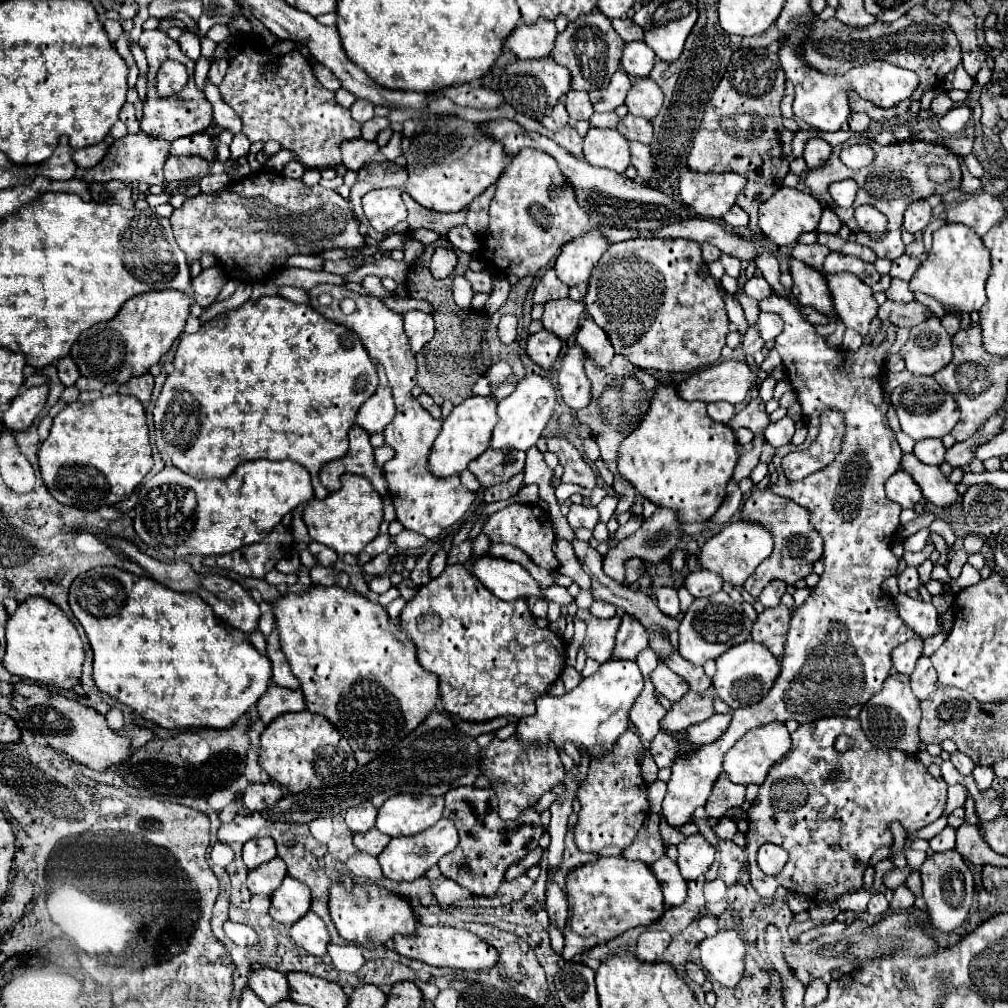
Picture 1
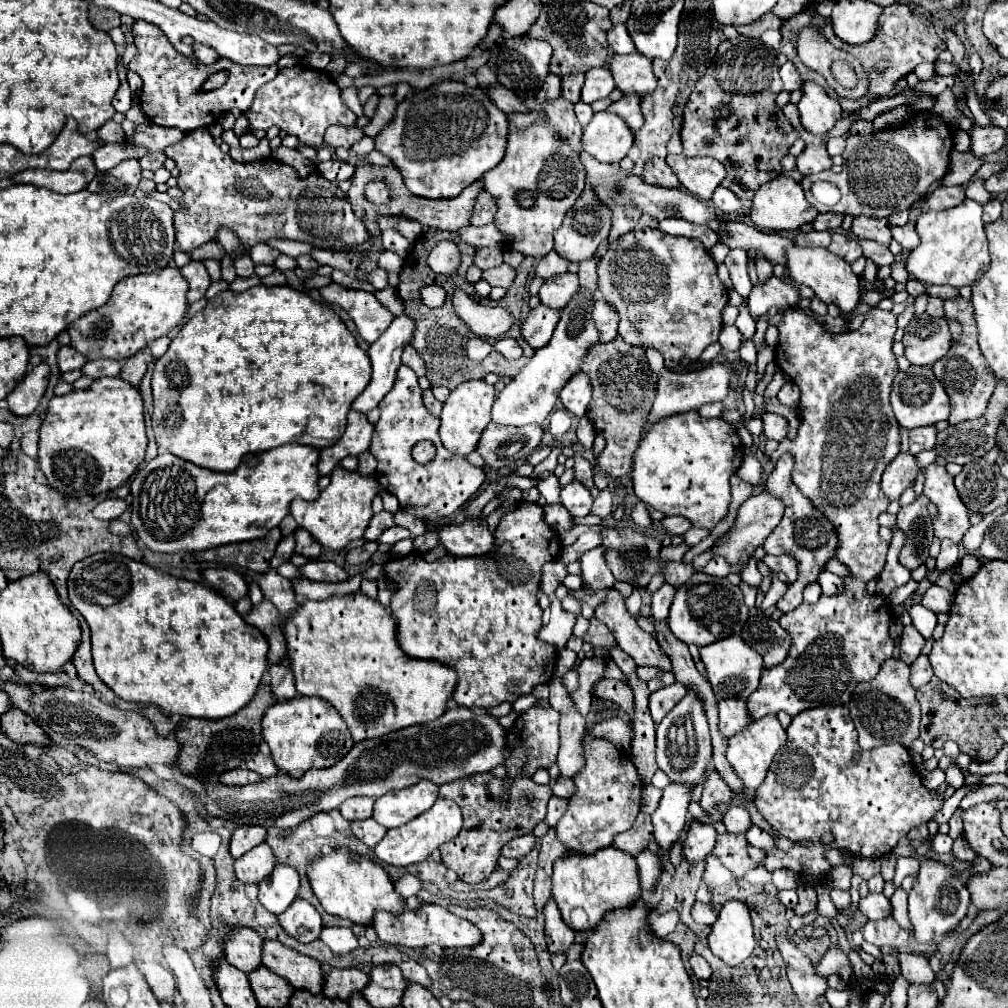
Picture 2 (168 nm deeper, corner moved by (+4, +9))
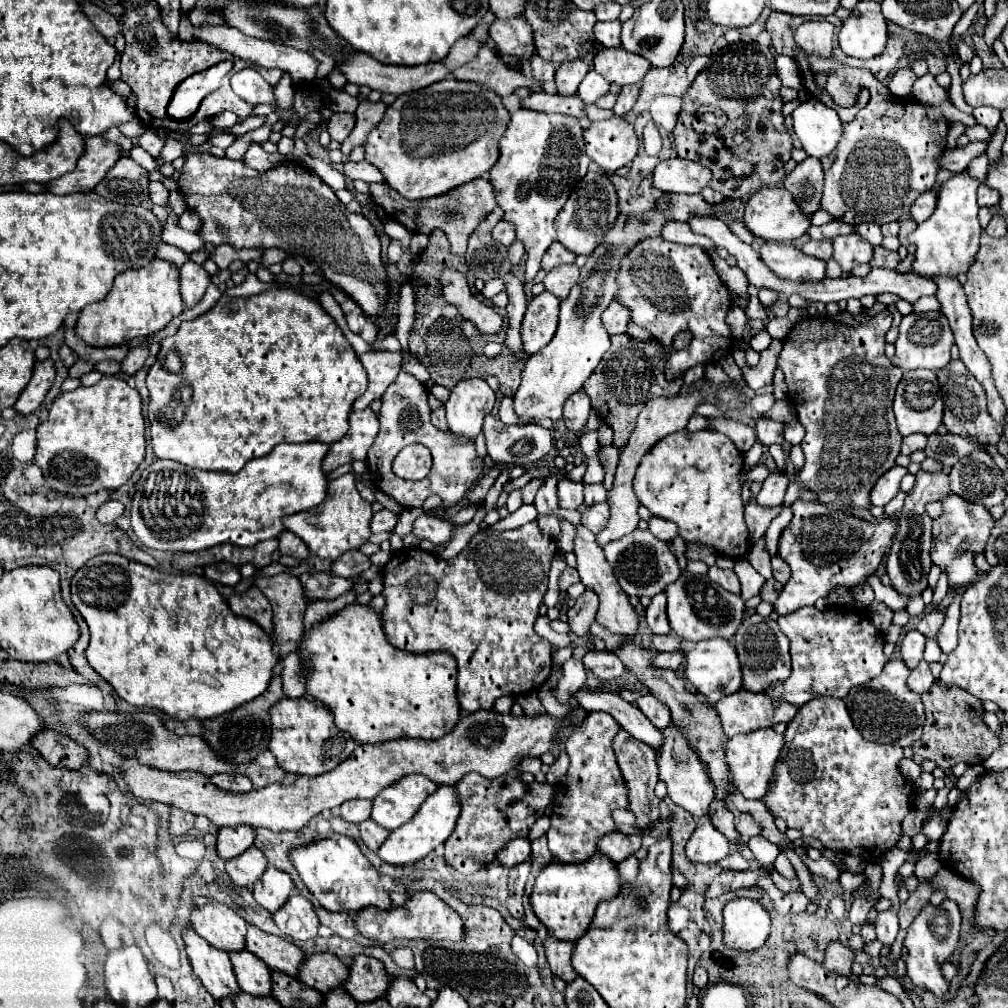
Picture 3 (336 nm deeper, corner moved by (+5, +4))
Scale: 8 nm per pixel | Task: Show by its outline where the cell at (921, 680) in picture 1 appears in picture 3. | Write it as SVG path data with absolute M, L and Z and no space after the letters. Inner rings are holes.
M920 661L920 665L918 665L916 669L912 669L912 673L910 673L910 677L908 677L908 687L910 687L914 693L922 695L924 691L928 691L928 689L932 687L934 681L936 681L936 679L934 679L928 663L926 663L926 661Z

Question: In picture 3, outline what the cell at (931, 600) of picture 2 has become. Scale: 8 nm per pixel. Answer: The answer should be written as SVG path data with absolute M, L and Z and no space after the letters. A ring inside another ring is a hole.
M942 609L930 611L930 613L926 613L926 615L920 617L916 629L918 629L920 633L924 633L926 637L936 637L942 621L944 621L944 611L942 611Z

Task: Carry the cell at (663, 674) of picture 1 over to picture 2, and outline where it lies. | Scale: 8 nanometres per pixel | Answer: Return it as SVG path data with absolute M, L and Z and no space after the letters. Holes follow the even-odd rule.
M609 588L605 602L595 608L595 618L613 632L619 648L625 650L637 666L659 666L669 672L669 658L665 658L655 636L639 628L637 618L629 614L625 606L625 598L615 588Z

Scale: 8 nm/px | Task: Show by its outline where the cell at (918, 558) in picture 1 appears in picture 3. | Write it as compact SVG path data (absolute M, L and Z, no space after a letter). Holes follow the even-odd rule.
M918 471L916 473L916 485L914 489L908 493L904 509L900 513L898 519L898 531L894 535L892 541L892 549L888 553L888 561L886 561L886 569L888 569L888 577L892 579L892 587L898 589L900 593L906 593L910 597L914 597L916 593L926 589L926 575L930 571L930 547L932 547L932 521L926 513L926 503L936 501L938 497L950 493L948 487L948 475L946 473L926 473L926 471Z

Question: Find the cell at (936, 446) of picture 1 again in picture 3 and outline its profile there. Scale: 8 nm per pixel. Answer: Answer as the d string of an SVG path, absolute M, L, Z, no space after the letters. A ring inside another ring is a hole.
M920 433L908 435L902 441L902 455L912 455L914 451L922 451L926 447L926 443L928 443L926 435L920 435Z

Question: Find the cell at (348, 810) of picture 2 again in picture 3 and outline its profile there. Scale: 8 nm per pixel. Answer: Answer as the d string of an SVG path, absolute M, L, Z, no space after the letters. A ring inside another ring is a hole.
M364 799L348 801L340 805L340 817L350 823L362 823L370 819L370 809L372 809L372 801L364 801Z

